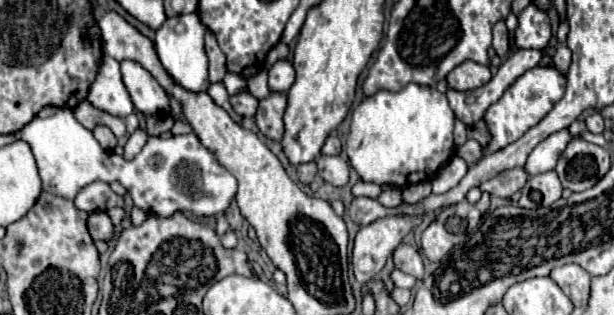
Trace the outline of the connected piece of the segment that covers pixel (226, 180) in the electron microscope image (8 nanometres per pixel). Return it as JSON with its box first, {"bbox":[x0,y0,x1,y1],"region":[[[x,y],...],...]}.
{"bbox":[16,108,236,216],"region":[[[58,108],[56,114],[48,116],[48,118],[34,118],[32,122],[28,122],[22,130],[18,130],[16,140],[24,140],[28,142],[28,146],[32,148],[32,154],[36,158],[36,166],[38,166],[38,174],[42,180],[42,190],[50,192],[54,196],[62,196],[66,200],[74,200],[74,196],[80,192],[80,188],[102,180],[102,182],[120,182],[128,194],[134,200],[134,206],[144,210],[150,216],[172,216],[174,212],[192,212],[196,216],[216,216],[216,214],[226,214],[226,210],[230,208],[230,202],[234,200],[236,194],[236,180],[234,176],[222,168],[216,160],[216,156],[206,150],[198,136],[194,132],[190,134],[182,134],[182,136],[172,136],[168,140],[164,138],[148,138],[148,142],[144,144],[144,148],[132,158],[126,160],[124,156],[116,154],[116,152],[108,152],[104,150],[98,140],[94,138],[94,134],[90,130],[86,130],[72,114],[72,110],[68,108]]]}

